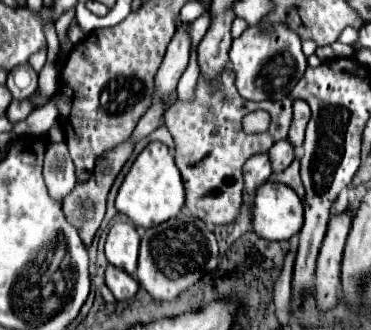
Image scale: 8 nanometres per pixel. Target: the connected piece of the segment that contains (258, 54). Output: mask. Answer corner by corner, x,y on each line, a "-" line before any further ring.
250,26
242,32
242,36
234,38
232,48
230,48
230,62
232,68
236,72
236,88
240,92
242,98
246,100
282,100
290,94
290,82
294,88
294,82
298,82
306,70
306,56
302,54
300,48
300,38
298,34
294,34
294,30
290,30
290,26
274,26
274,30
270,30
270,34
262,34
262,26

